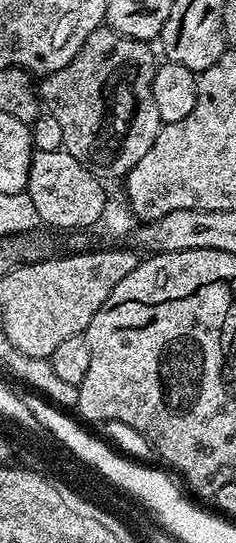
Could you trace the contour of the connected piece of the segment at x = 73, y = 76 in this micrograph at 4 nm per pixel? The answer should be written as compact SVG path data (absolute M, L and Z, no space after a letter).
M101 27L88 36L78 55L74 55L74 59L70 59L62 71L47 74L39 82L38 92L43 108L54 115L54 119L58 119L58 124L62 126L64 152L74 155L82 167L86 167L98 178L127 178L134 163L138 163L138 159L142 159L150 147L154 147L154 139L158 139L162 122L158 107L154 104L152 86L158 58L152 54L152 48L149 42L130 39L118 31Z

